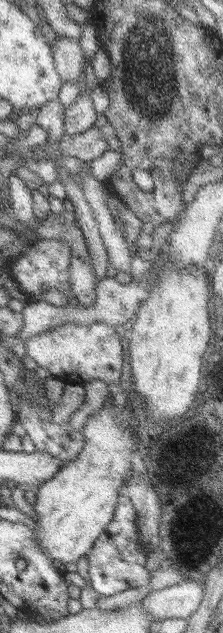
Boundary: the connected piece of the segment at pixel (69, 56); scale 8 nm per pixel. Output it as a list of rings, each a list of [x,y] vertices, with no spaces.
[[[56,35],[50,45],[52,63],[60,82],[76,82],[81,75],[84,58],[78,41]]]

